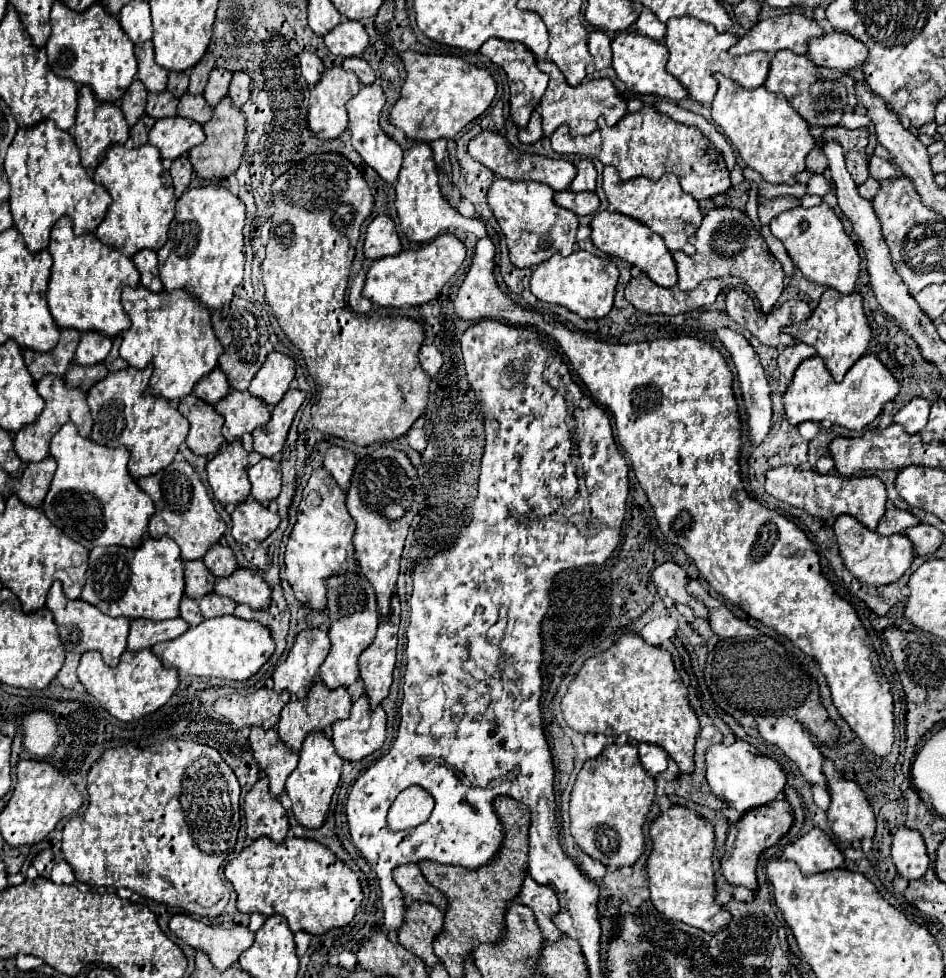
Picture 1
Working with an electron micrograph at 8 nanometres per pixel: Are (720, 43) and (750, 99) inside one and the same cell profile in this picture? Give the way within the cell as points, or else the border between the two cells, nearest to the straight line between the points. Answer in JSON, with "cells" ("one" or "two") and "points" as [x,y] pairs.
{"cells":"two","points":[[716,94],[716,89],[718,89],[718,82],[714,77],[716,73],[732,78],[735,82],[741,84],[743,88],[754,90],[764,85]]}

